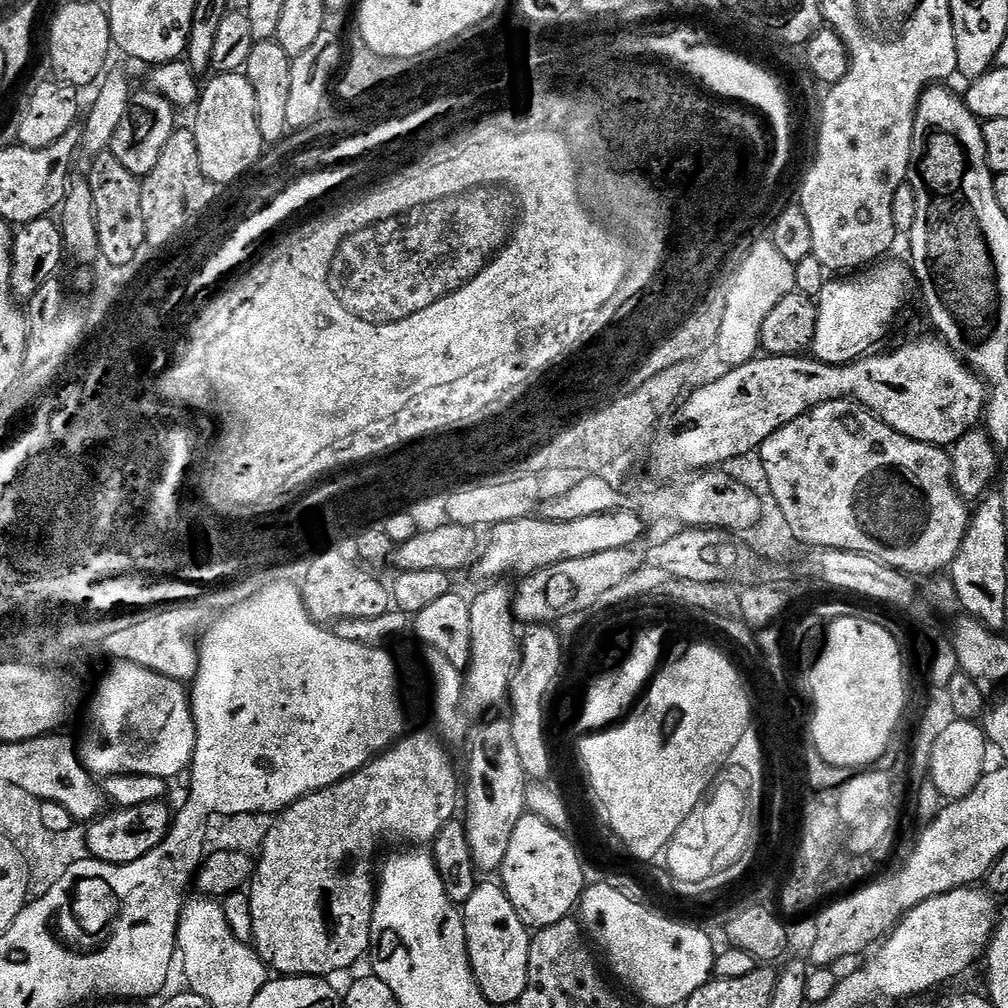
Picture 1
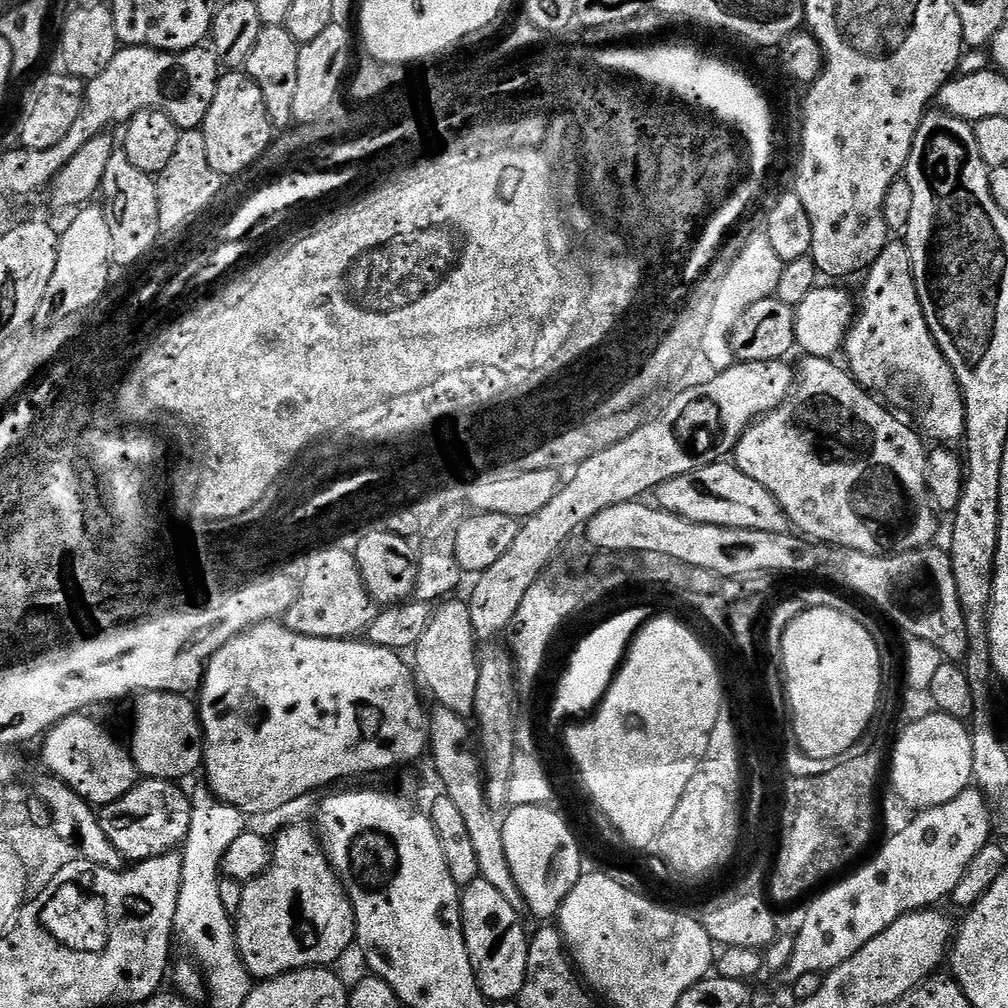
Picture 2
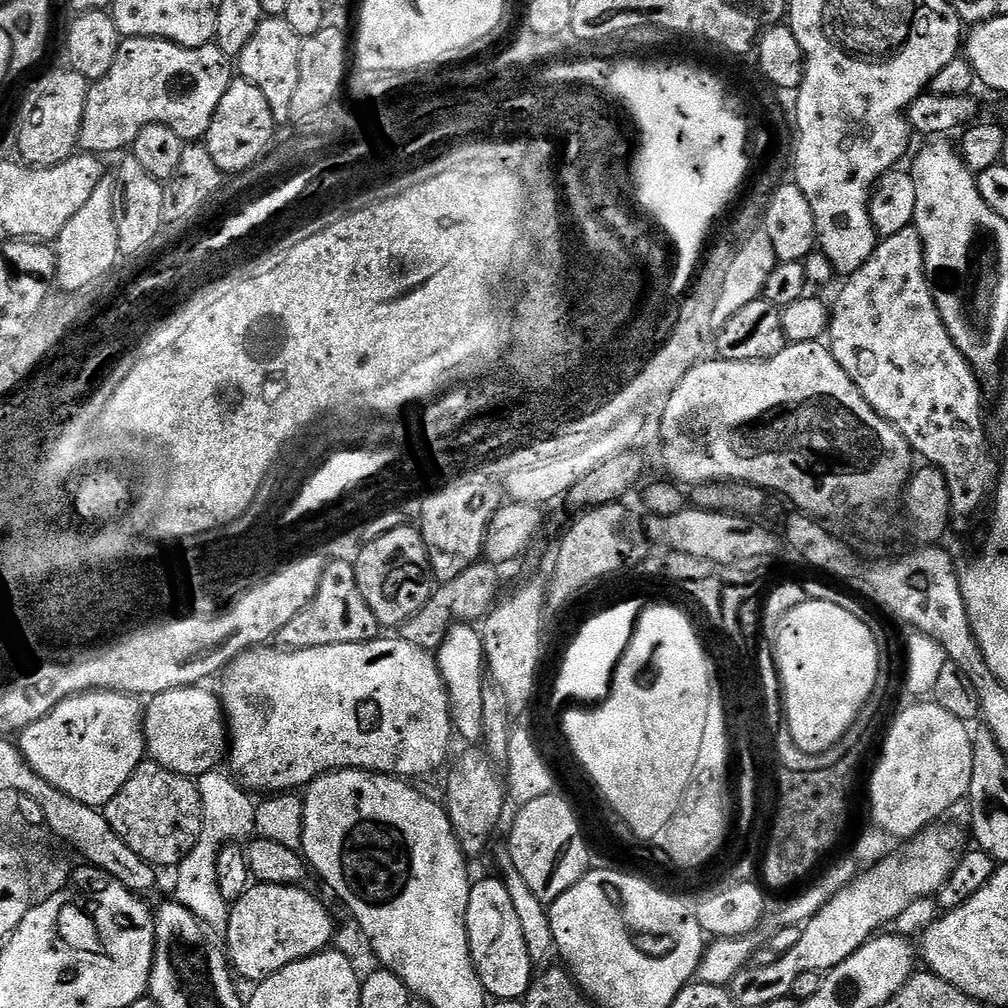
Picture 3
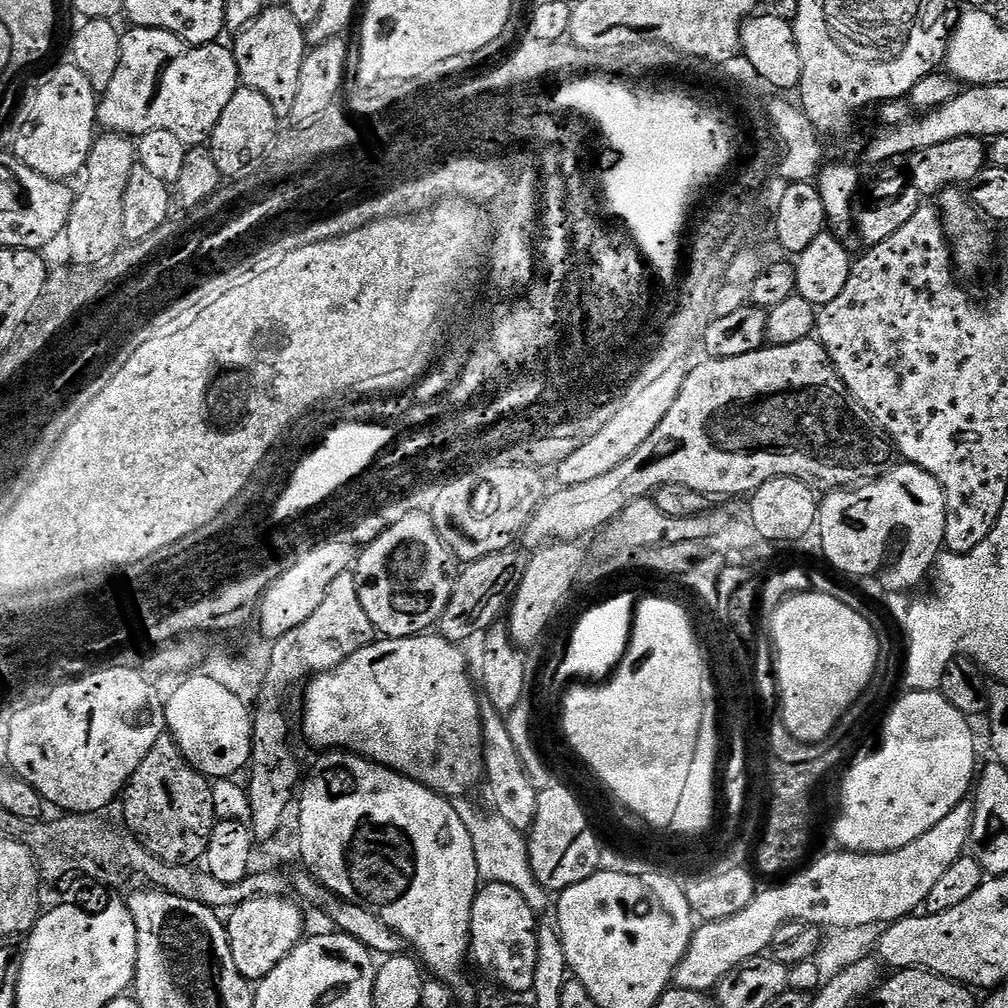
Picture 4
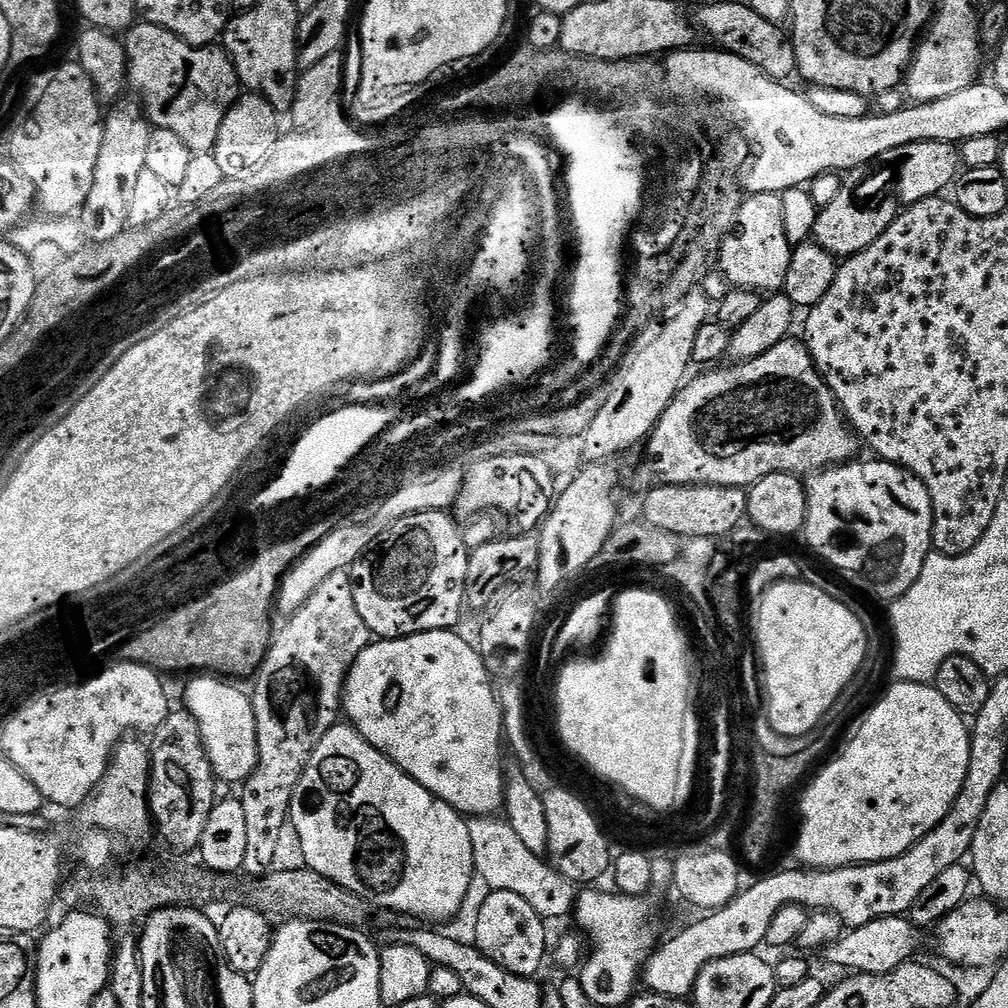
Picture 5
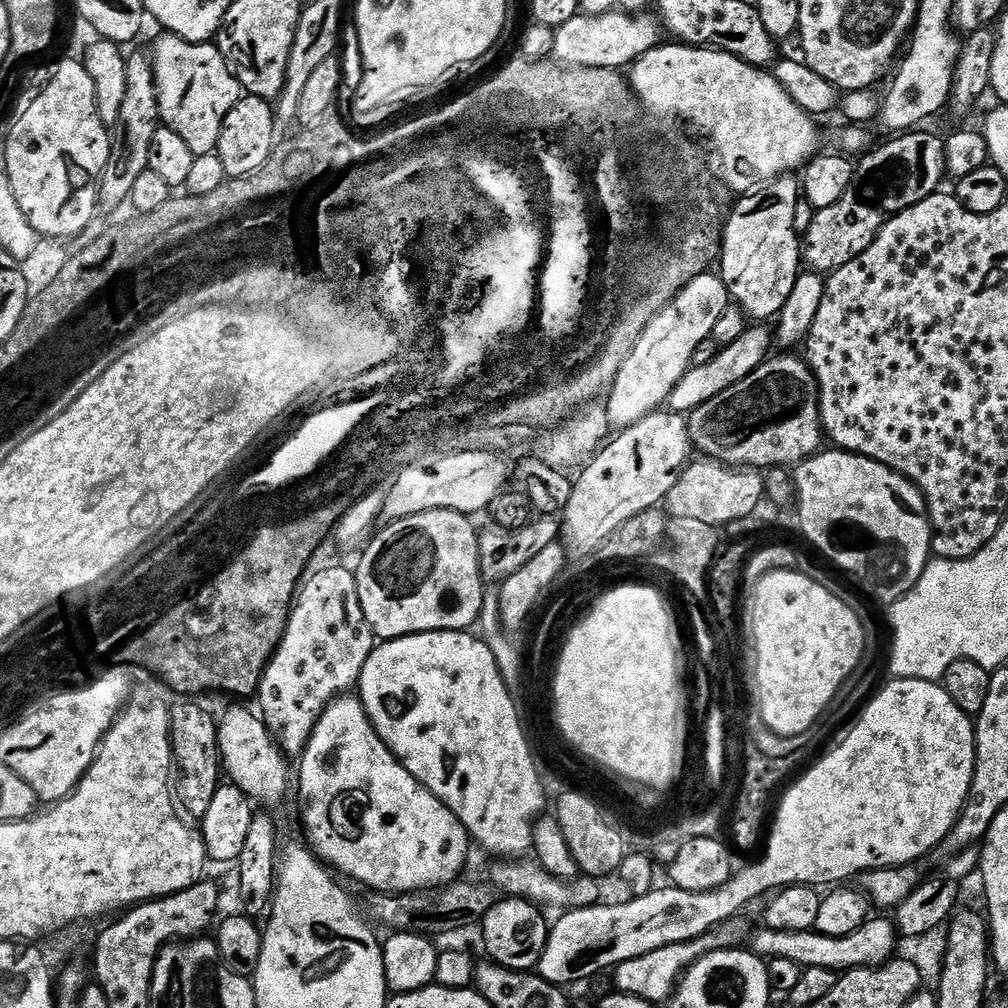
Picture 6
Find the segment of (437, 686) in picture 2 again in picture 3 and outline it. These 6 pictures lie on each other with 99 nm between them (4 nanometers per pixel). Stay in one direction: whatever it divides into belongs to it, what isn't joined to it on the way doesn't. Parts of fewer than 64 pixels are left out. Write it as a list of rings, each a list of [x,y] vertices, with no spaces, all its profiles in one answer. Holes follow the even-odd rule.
[[[468,622],[453,623],[438,650],[439,670],[447,686],[448,700],[451,702],[453,729],[468,744],[477,743],[482,737],[482,690],[486,683],[483,635],[474,627],[476,626]]]

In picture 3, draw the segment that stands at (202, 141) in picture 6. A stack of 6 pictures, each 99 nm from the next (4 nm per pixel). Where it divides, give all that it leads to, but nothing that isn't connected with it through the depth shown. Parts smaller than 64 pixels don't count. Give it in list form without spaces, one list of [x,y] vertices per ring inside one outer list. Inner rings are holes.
[[[121,39],[114,66],[106,70],[102,79],[91,81],[80,135],[92,143],[91,151],[96,154],[112,152],[116,147],[131,149],[138,134],[142,134],[142,130],[151,124],[170,126],[170,130],[174,130],[185,142],[199,141],[208,135],[214,110],[218,110],[218,102],[222,102],[222,94],[226,94],[233,79],[233,61],[215,43],[203,44],[200,48],[183,48],[169,40]]]

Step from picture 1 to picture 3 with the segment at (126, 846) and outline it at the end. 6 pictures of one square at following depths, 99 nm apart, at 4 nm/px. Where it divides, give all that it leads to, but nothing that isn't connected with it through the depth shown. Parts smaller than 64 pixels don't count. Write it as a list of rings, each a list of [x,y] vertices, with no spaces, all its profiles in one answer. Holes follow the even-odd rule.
[[[151,758],[145,759],[136,767],[134,774],[126,782],[126,786],[118,790],[116,797],[104,805],[102,811],[110,822],[114,834],[118,834],[118,838],[122,838],[122,842],[126,842],[126,846],[130,846],[134,854],[138,854],[138,858],[142,858],[147,864],[160,870],[175,869],[190,854],[190,850],[194,848],[202,832],[202,798],[199,796],[197,781],[166,770]]]

